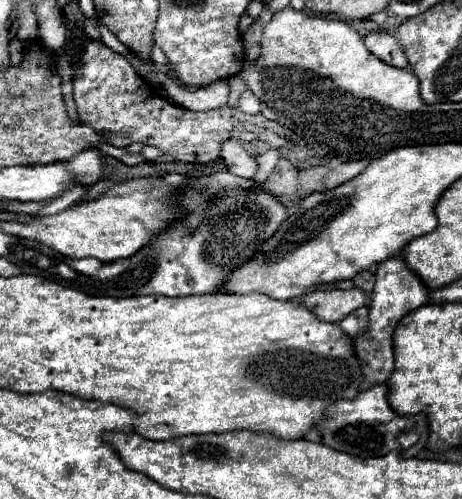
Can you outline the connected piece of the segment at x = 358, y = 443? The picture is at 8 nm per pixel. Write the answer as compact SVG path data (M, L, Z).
M380 384L360 392L354 400L344 400L338 402L336 406L330 406L328 418L320 422L318 430L322 432L326 446L340 452L350 452L360 458L370 458L370 456L386 456L388 452L398 450L400 448L396 442L398 430L416 426L418 418L424 418L424 414L400 416L398 412L394 412L388 402L388 384Z

